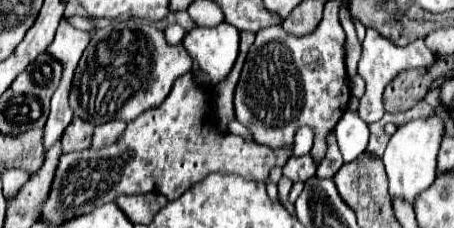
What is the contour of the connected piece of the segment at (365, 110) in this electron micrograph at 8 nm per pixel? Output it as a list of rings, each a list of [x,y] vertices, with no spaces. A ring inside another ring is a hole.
[[[367,30],[367,36],[363,40],[363,52],[359,58],[359,66],[357,72],[359,76],[365,80],[367,90],[359,102],[359,116],[371,124],[377,122],[385,110],[383,110],[383,102],[381,102],[381,94],[385,90],[385,86],[403,70],[411,70],[411,68],[427,68],[429,64],[433,64],[435,56],[427,50],[427,46],[423,44],[423,40],[415,40],[411,42],[411,46],[395,46],[393,42],[389,42],[385,36],[381,36],[377,30]]]

